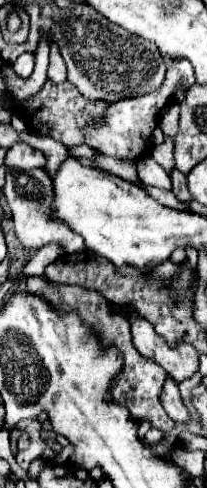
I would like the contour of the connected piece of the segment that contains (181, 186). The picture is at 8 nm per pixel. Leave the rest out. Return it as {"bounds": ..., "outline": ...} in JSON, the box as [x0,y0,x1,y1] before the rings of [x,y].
{"bounds":[169,169,191,201],"outline":[[[171,169],[169,177],[171,177],[171,183],[173,183],[173,193],[175,193],[181,201],[189,201],[191,195],[189,195],[189,191],[187,191],[187,179],[185,179],[185,175],[183,175],[179,169]]]}

